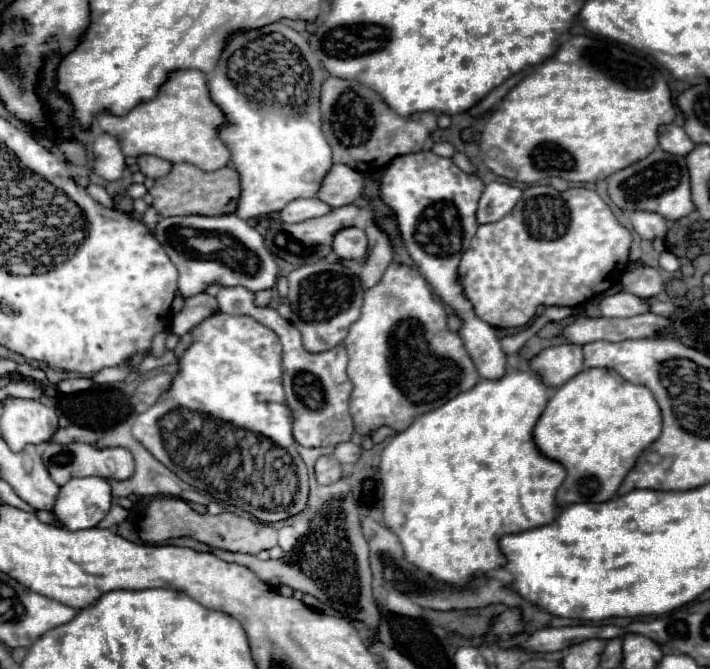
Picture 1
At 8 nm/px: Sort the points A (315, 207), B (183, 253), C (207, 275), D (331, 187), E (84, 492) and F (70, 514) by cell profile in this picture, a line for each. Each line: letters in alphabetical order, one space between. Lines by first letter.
A
B C
D
E F

